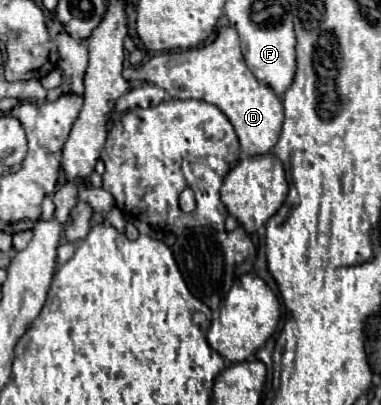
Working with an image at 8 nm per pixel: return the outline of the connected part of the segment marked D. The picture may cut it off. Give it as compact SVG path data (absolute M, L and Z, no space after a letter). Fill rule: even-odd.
M219 27L217 37L201 47L191 47L181 53L165 53L165 55L155 55L149 61L145 61L141 67L137 67L137 77L143 81L149 81L161 89L165 89L173 99L199 99L217 105L227 119L231 121L233 129L239 140L241 151L245 155L263 155L273 149L279 137L279 129L283 125L283 101L281 97L265 83L261 83L251 69L245 65L245 59L239 49L239 37L233 27Z

